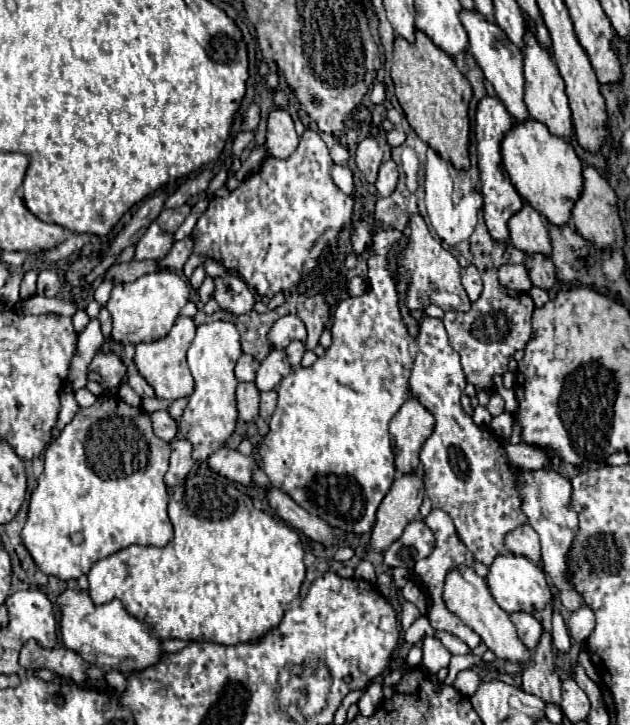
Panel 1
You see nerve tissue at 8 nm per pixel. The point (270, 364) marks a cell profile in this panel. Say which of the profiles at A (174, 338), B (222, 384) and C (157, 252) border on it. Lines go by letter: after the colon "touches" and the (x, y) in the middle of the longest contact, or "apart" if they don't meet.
A: apart
B: apart
C: apart

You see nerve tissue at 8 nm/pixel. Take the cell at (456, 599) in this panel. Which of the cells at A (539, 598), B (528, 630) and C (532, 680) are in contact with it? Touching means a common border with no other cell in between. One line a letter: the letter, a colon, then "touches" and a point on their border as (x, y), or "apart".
A: touches (494, 599)
B: touches (516, 633)
C: touches (528, 659)

